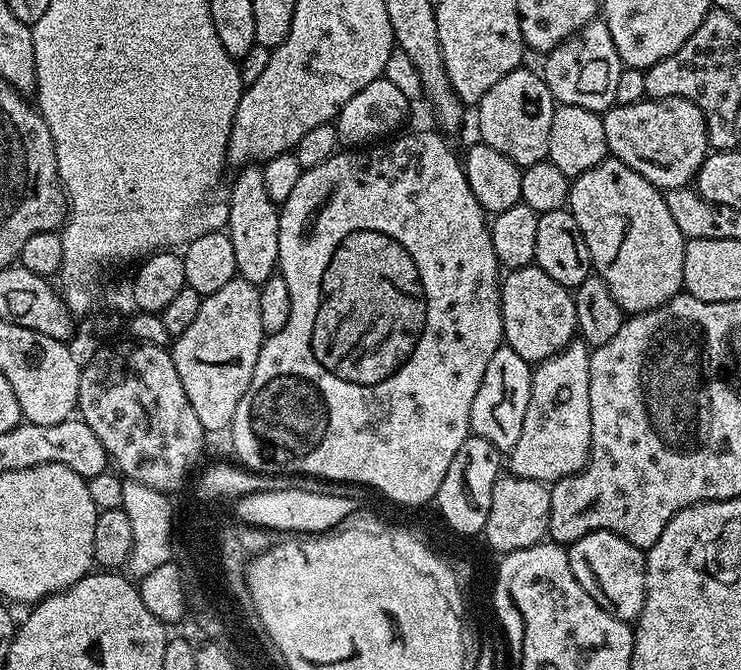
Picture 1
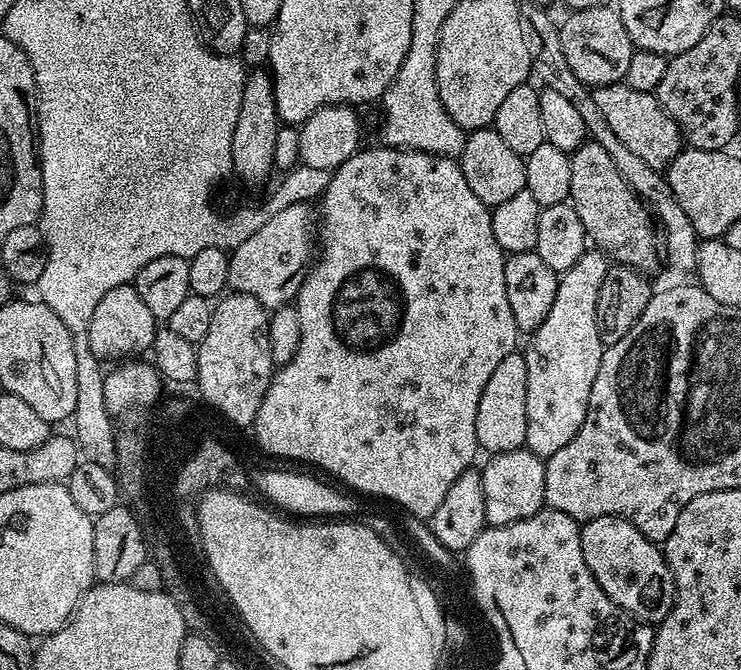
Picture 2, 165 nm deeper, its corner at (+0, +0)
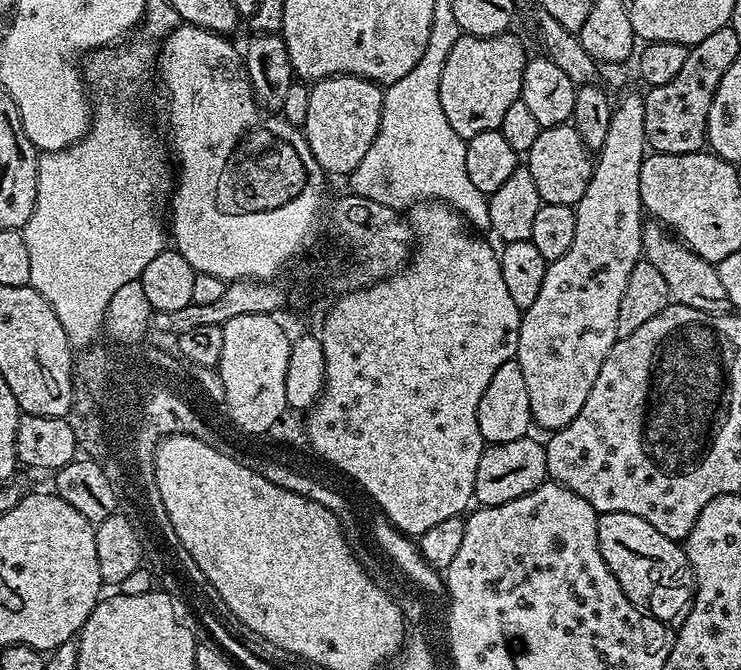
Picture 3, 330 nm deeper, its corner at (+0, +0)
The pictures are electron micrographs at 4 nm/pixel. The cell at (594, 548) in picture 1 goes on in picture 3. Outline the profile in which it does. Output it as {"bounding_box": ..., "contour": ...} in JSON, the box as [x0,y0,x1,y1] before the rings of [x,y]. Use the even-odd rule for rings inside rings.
{"bounding_box":[598,512,696,626],"contour":[[[621,512],[599,513],[598,550],[610,566],[610,574],[618,578],[618,586],[641,610],[647,610],[657,620],[669,626],[679,626],[690,614],[696,596],[696,577],[688,561],[687,551],[677,541],[658,534],[646,518]]]}

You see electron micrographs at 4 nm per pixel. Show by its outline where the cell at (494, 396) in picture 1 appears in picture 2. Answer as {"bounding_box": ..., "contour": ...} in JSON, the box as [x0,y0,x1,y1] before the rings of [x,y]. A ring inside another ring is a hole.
{"bounding_box":[476,351,526,453],"contour":[[[519,351],[506,354],[502,363],[490,374],[482,402],[478,402],[476,443],[485,453],[509,452],[525,447],[526,438],[526,358]]]}

